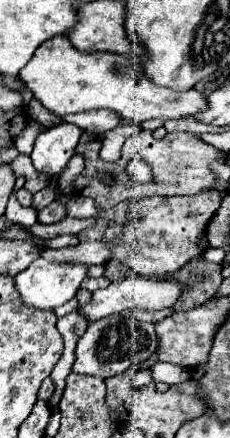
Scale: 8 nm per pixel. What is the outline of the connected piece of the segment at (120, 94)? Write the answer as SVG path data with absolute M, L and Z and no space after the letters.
M65 35L45 41L33 61L21 69L21 81L33 91L35 99L55 115L81 113L91 109L109 109L141 125L147 119L179 119L195 117L205 109L205 95L199 91L171 91L167 87L153 85L141 71L137 59L115 53L77 53Z

